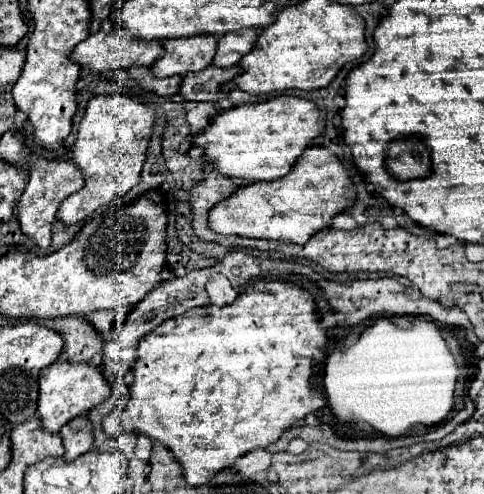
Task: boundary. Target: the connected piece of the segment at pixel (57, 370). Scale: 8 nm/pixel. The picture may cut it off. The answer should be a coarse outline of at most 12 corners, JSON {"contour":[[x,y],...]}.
{"contour":[[57,361],[39,373],[35,415],[57,433],[111,393],[97,367]]}

